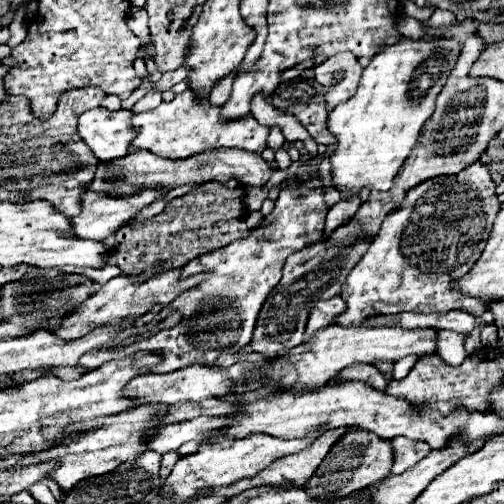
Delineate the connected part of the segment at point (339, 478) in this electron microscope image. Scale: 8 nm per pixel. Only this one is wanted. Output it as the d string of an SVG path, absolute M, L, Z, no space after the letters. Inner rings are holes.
M350 428L346 438L338 440L336 446L330 450L330 454L322 460L314 476L306 482L304 490L308 492L310 498L316 498L316 500L334 500L334 498L352 496L388 478L392 468L392 458L394 458L392 446L388 440L382 440L376 434L370 434L360 428Z

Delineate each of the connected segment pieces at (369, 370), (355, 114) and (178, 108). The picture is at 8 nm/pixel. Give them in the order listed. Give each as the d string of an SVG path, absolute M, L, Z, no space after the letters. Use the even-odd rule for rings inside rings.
M352 364L348 368L344 368L344 372L340 372L336 378L344 378L344 380L362 380L364 384L372 386L374 390L384 390L384 376L378 372L376 366L372 364Z
M402 38L394 46L384 46L380 52L372 58L372 62L364 68L360 86L356 96L350 100L338 104L328 114L328 130L336 136L336 150L330 156L330 170L332 170L332 184L340 192L342 200L348 200L352 196L358 196L362 188L380 190L386 192L392 188L392 180L396 178L398 170L402 168L404 160L408 158L410 150L416 144L416 138L420 134L420 128L424 122L432 116L432 110L436 106L436 98L448 78L448 68L456 64L456 58L460 54L460 46L452 40L444 38L422 38L422 40L410 40ZM432 58L440 58L446 62L446 72L440 74L426 74L426 62Z
M192 90L176 94L176 98L168 104L160 104L154 110L136 114L132 118L132 126L138 128L138 134L130 146L132 150L150 150L156 156L170 160L184 160L194 154L216 148L244 148L262 154L268 138L268 128L260 126L252 116L236 122L222 122L220 108L210 106L208 100L200 102Z

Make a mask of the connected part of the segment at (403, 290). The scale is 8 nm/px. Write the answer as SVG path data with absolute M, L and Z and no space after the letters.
M474 162L472 166L468 166L468 170L462 170L456 176L432 178L412 188L406 194L402 208L394 210L384 218L382 228L378 236L372 240L368 252L348 274L340 292L348 308L332 324L356 326L356 324L362 324L366 318L372 318L378 314L400 314L400 312L442 314L448 310L462 310L474 316L482 316L486 312L486 300L466 296L458 288L452 288L450 282L456 278L462 278L476 264L476 260L480 258L486 246L492 222L500 210L500 202L496 198L494 188L496 186L490 178L490 172L482 162Z

